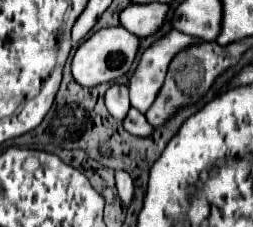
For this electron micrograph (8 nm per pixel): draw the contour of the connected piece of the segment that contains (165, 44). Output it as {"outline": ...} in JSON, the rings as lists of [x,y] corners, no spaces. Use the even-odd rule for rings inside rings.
{"outline":[[[171,30],[159,40],[155,40],[147,50],[143,50],[139,64],[129,80],[129,94],[133,108],[145,112],[153,104],[153,98],[157,96],[161,82],[165,80],[165,70],[173,54],[177,54],[177,50],[183,50],[193,42],[199,42],[199,38]]]}

